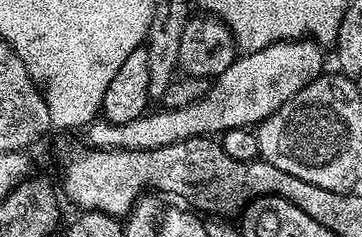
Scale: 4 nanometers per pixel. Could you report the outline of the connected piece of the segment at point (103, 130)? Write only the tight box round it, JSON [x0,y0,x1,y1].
[87,38,325,150]

